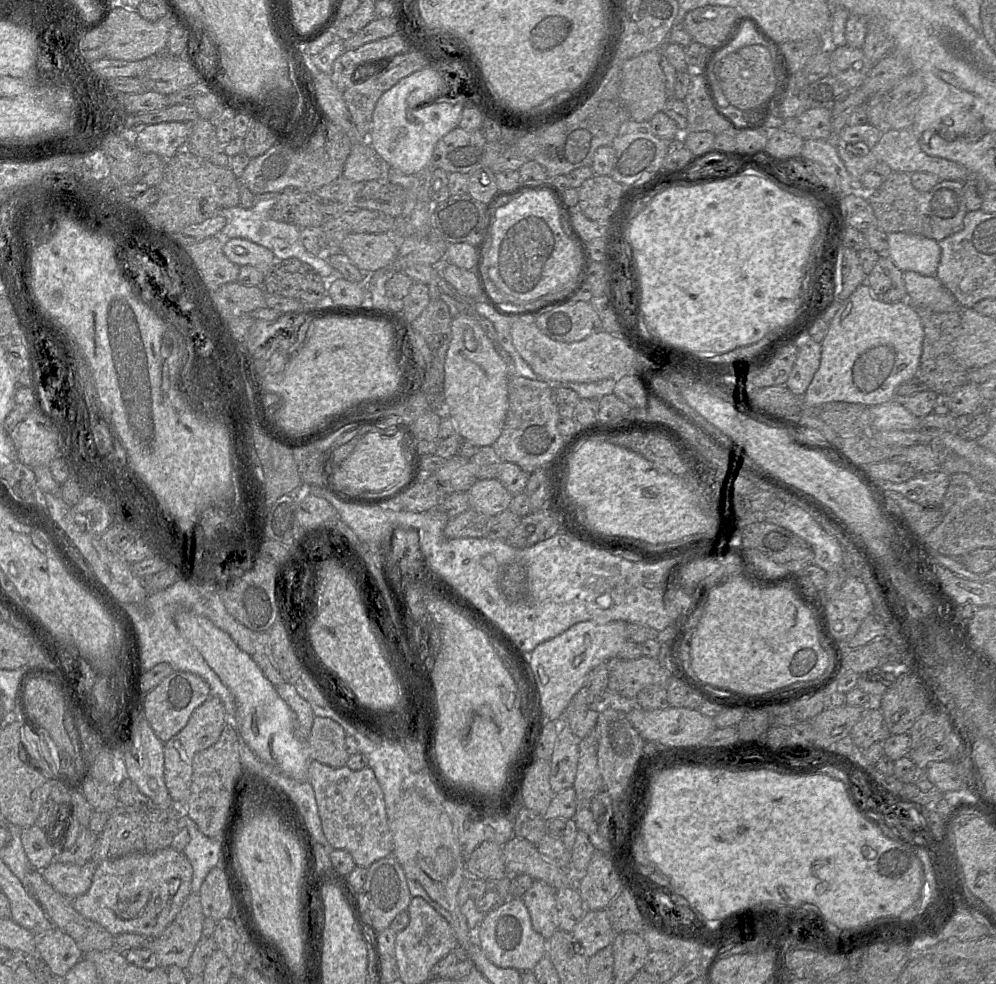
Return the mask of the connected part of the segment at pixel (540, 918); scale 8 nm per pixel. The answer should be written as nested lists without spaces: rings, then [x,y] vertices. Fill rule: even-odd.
[[[534,881],[522,900],[534,930],[548,940],[558,929],[556,889],[544,882]]]

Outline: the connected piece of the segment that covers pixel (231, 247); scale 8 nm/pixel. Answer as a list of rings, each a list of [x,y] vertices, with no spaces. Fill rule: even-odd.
[[[231,238],[223,246],[225,255],[239,266],[252,265],[262,271],[270,270],[278,260],[274,253],[244,238]]]

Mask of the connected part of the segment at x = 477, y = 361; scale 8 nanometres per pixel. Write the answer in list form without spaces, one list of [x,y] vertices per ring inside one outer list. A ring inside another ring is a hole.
[[[454,316],[451,334],[444,363],[446,414],[461,437],[479,447],[492,446],[502,432],[509,407],[510,368],[474,317]]]

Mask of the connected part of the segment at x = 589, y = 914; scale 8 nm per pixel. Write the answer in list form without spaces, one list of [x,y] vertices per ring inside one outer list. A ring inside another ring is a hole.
[[[607,908],[586,911],[571,934],[574,940],[582,946],[583,954],[588,958],[603,948],[611,947],[617,935],[611,926]]]

